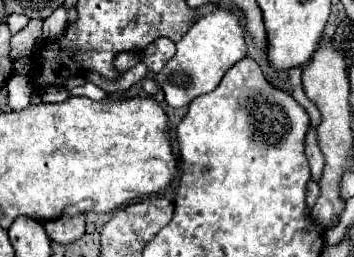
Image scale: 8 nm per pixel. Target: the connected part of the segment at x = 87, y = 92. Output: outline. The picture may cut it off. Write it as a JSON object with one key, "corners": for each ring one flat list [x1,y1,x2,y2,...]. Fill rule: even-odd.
{"corners":[[85,82,85,84,77,86,77,88,73,88,69,94,71,94,71,96,87,96,87,98,91,98,91,100,103,100,103,98,107,96,107,92,105,92,103,88,95,86,95,84,91,84,91,82]]}

